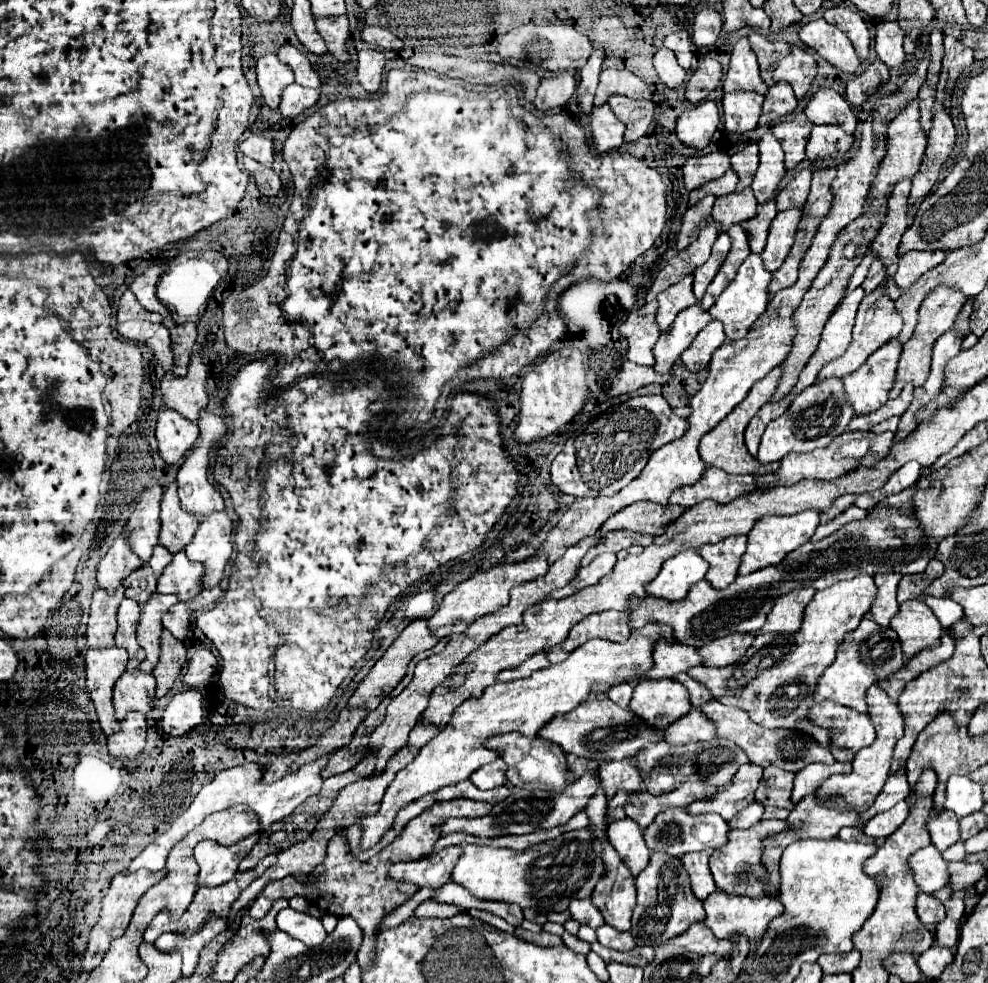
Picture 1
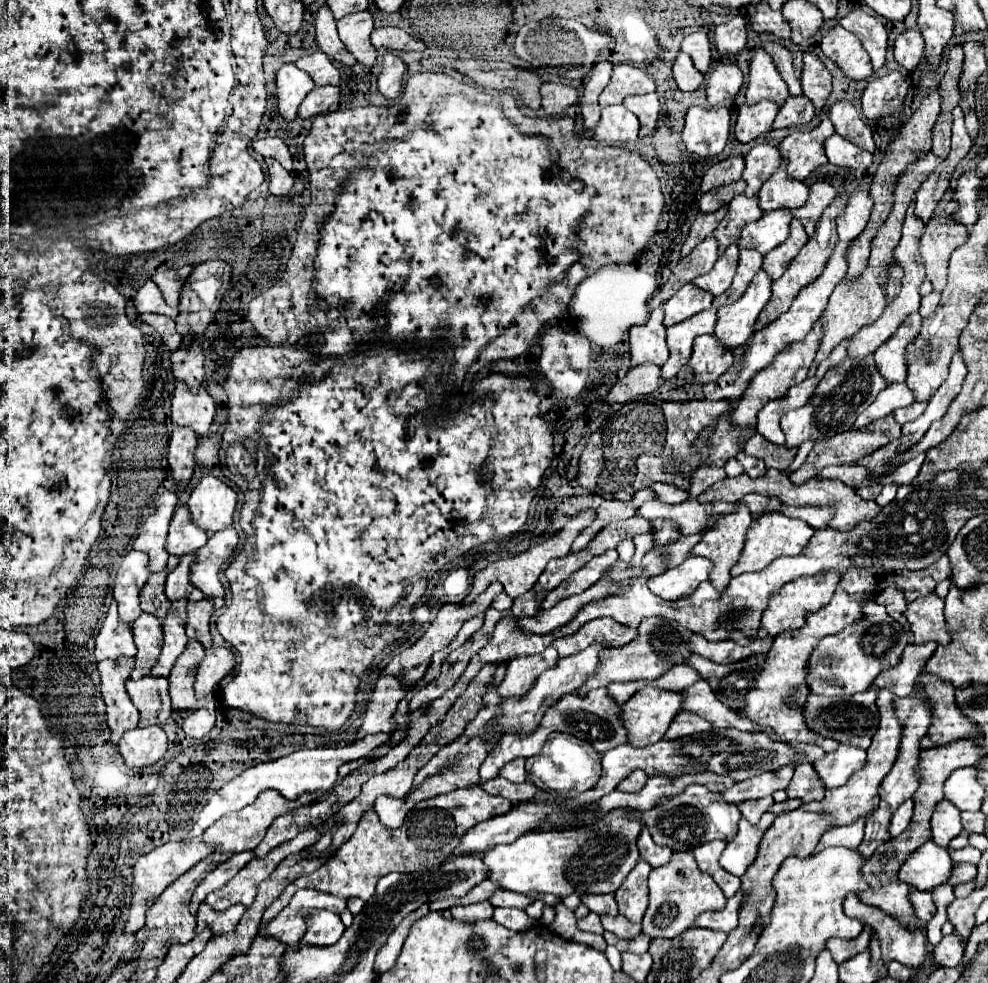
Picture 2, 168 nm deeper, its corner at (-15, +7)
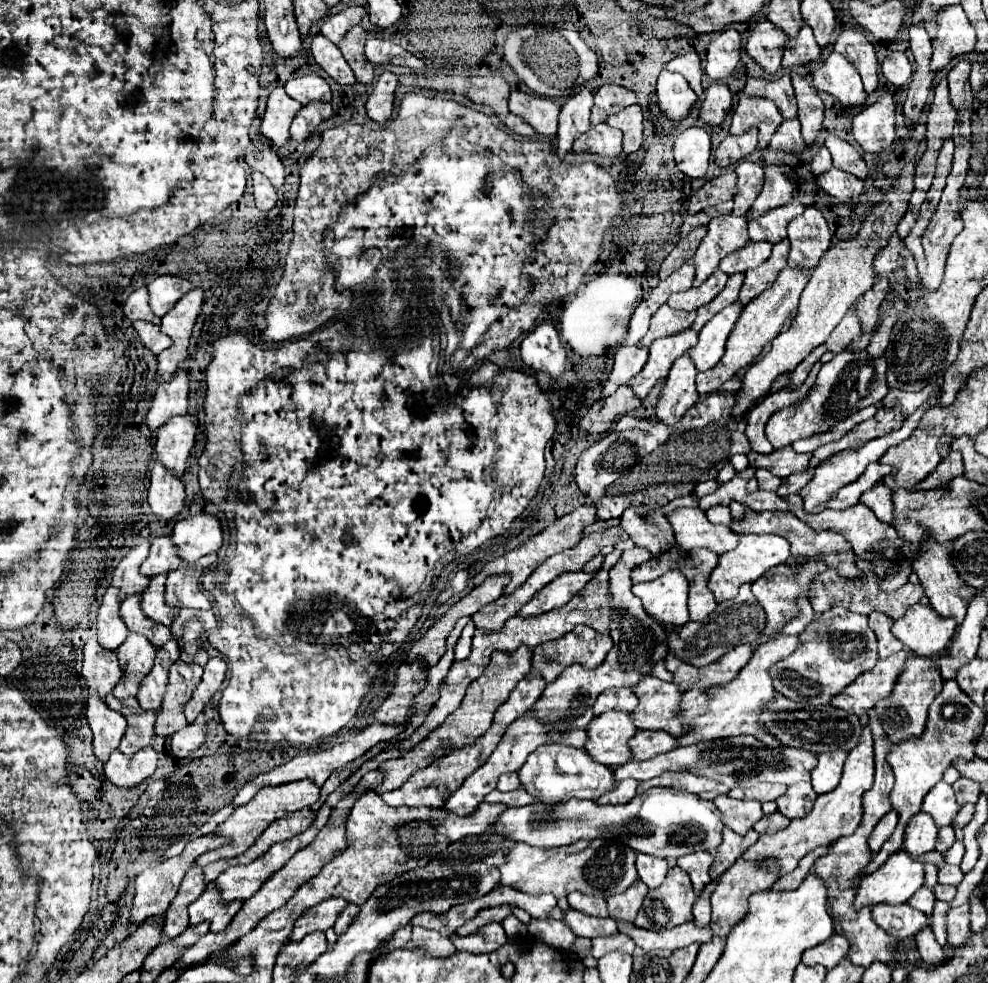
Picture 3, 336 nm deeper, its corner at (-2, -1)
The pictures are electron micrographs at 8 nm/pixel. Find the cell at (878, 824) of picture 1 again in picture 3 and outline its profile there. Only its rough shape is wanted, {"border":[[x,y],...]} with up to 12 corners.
{"border":[[889,811],[873,829],[869,849],[877,853],[897,825],[897,811]]}

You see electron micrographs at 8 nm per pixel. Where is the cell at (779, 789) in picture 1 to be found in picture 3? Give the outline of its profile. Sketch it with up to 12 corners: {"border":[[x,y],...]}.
{"border":[[811,783],[789,785],[777,799],[785,817],[811,811],[817,795]]}

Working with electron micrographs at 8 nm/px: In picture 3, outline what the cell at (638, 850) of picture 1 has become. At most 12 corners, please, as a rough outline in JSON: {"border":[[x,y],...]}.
{"border":[[639,853],[639,879],[649,889],[663,883],[665,859]]}

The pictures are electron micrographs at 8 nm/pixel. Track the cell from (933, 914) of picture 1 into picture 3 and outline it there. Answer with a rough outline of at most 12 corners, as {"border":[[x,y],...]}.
{"border":[[875,905],[871,919],[897,939],[913,937],[927,917],[903,905]]}

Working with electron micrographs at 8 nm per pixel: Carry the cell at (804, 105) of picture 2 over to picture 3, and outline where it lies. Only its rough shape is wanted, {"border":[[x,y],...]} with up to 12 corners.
{"border":[[785,119],[769,149],[803,153],[805,141],[797,119]]}

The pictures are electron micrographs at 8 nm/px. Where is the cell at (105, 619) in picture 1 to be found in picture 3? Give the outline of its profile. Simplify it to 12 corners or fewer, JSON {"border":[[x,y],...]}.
{"border":[[85,643],[83,677],[101,699],[119,683],[113,651]]}

